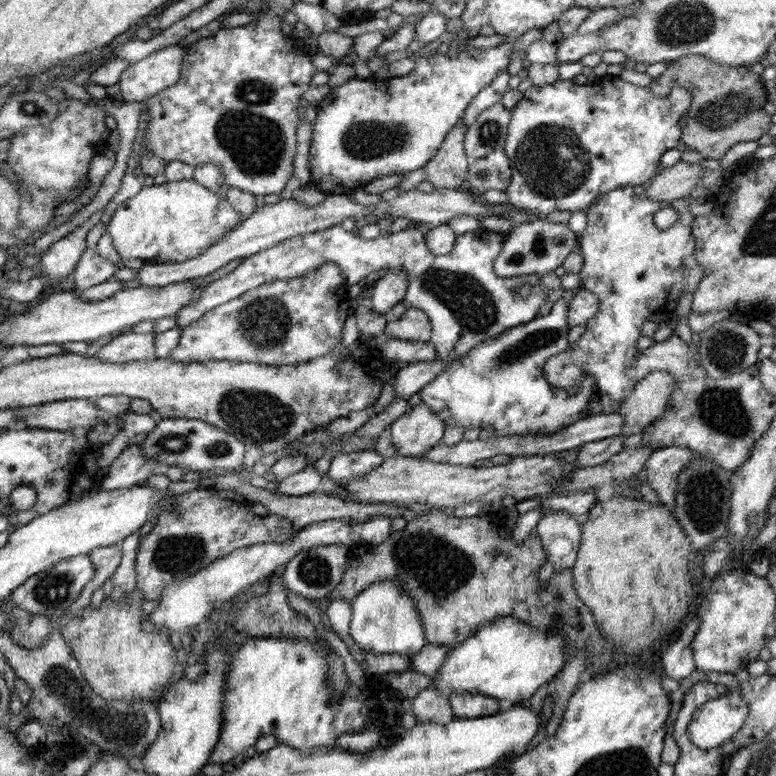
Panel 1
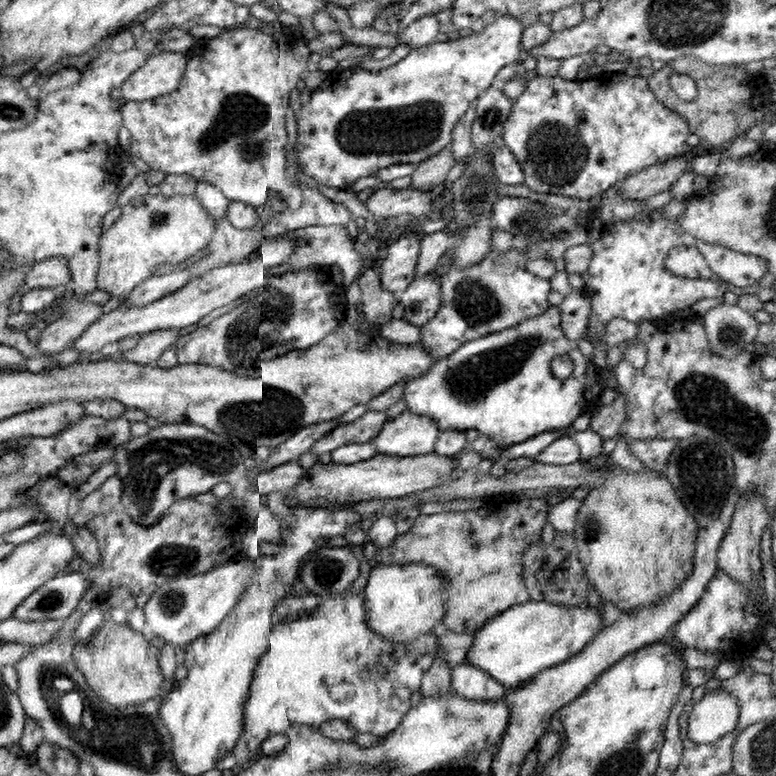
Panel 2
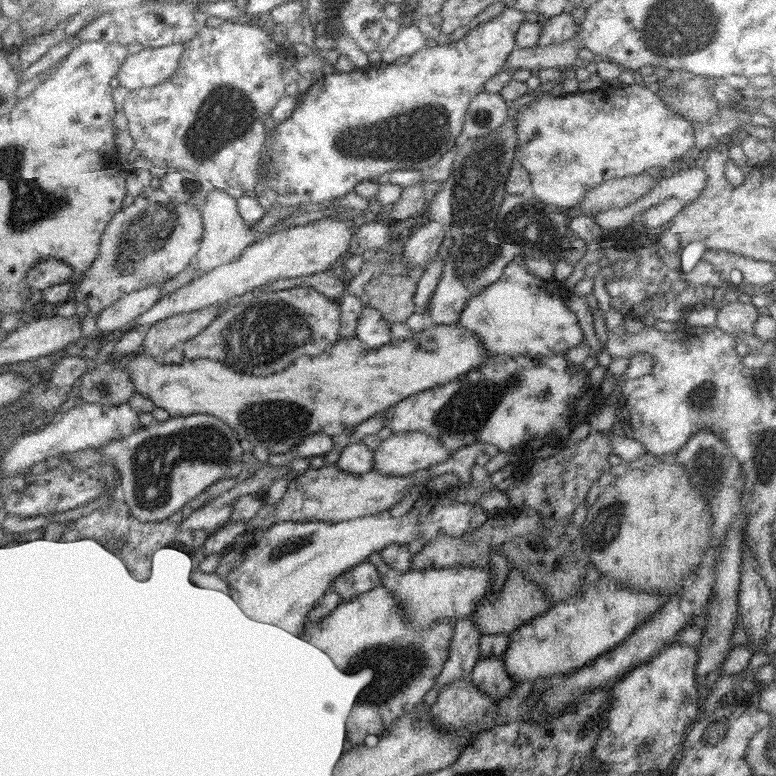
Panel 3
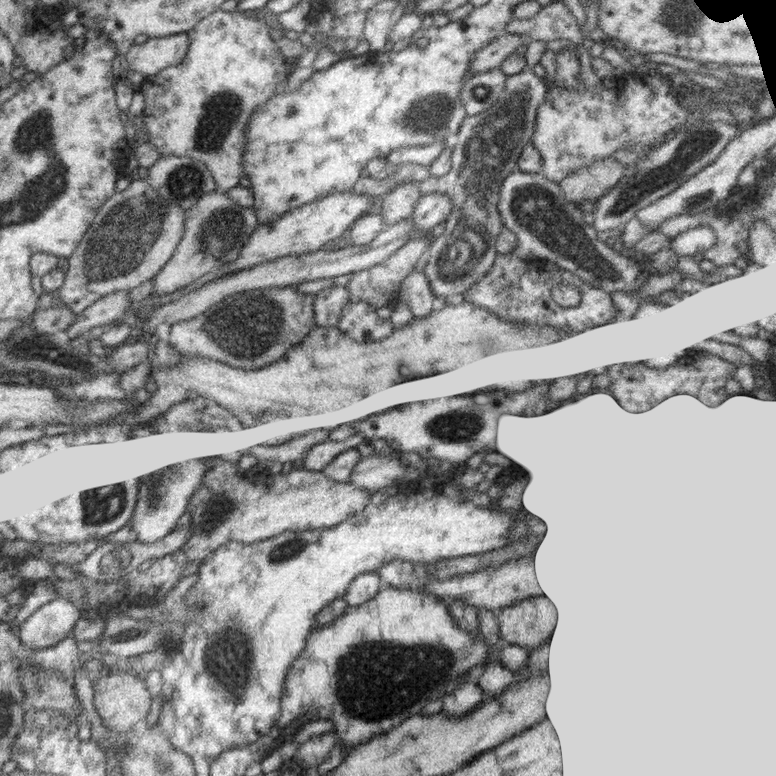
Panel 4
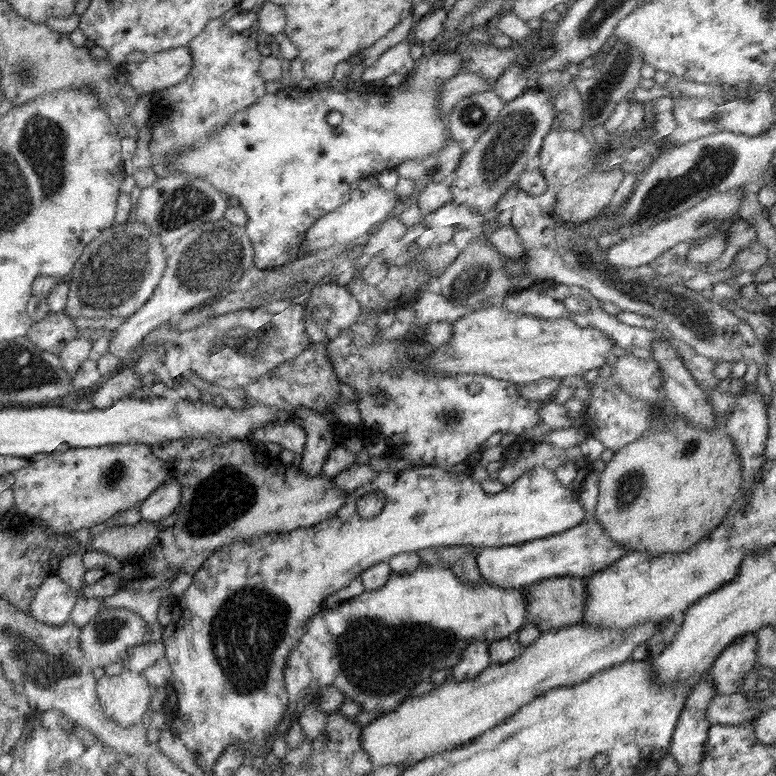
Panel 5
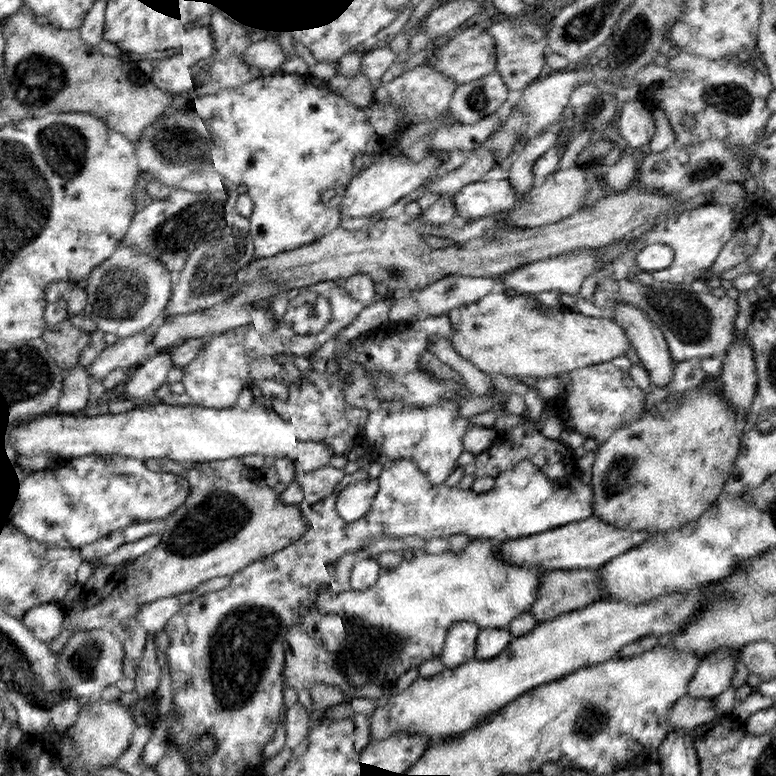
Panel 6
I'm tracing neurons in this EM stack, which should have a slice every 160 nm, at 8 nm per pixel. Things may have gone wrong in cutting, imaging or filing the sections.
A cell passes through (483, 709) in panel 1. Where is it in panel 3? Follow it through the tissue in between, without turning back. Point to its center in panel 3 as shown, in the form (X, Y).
(489, 675)

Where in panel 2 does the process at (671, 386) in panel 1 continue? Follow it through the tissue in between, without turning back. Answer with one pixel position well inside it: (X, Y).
(608, 424)

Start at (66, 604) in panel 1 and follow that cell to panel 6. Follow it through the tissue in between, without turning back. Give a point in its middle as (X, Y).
(45, 623)

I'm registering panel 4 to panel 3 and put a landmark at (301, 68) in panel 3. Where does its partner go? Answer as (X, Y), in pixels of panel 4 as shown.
(304, 56)

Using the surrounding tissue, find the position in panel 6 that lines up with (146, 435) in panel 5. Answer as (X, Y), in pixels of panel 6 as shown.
(138, 450)

